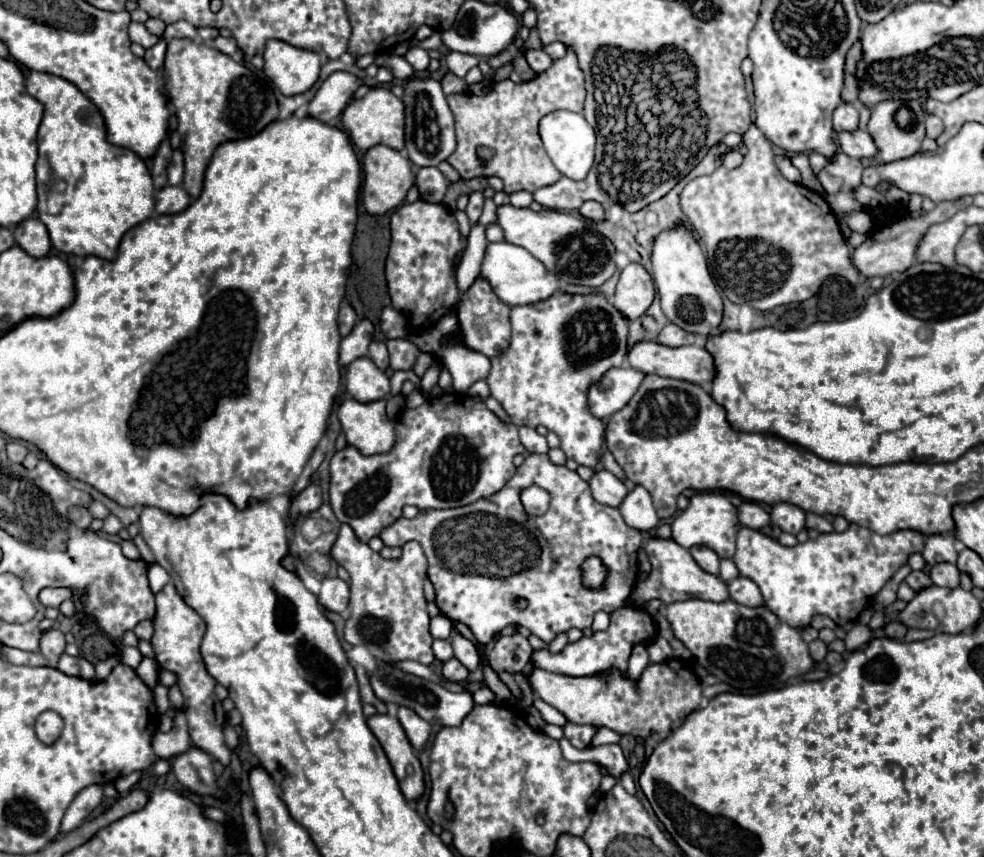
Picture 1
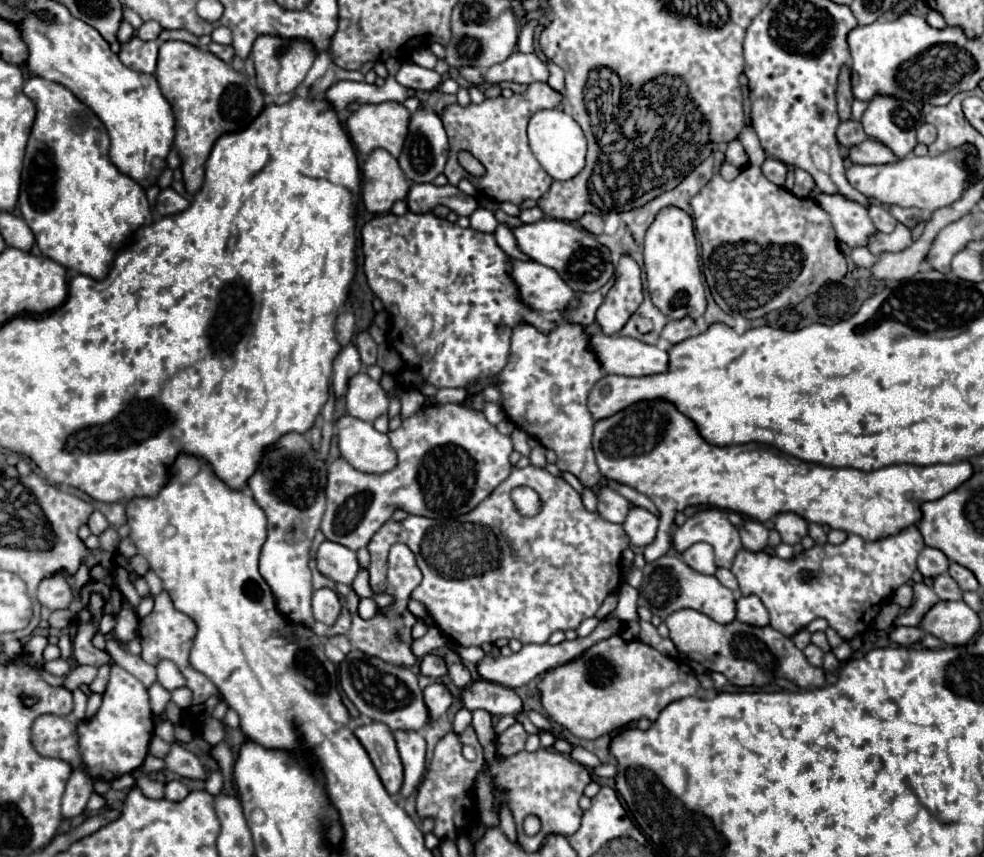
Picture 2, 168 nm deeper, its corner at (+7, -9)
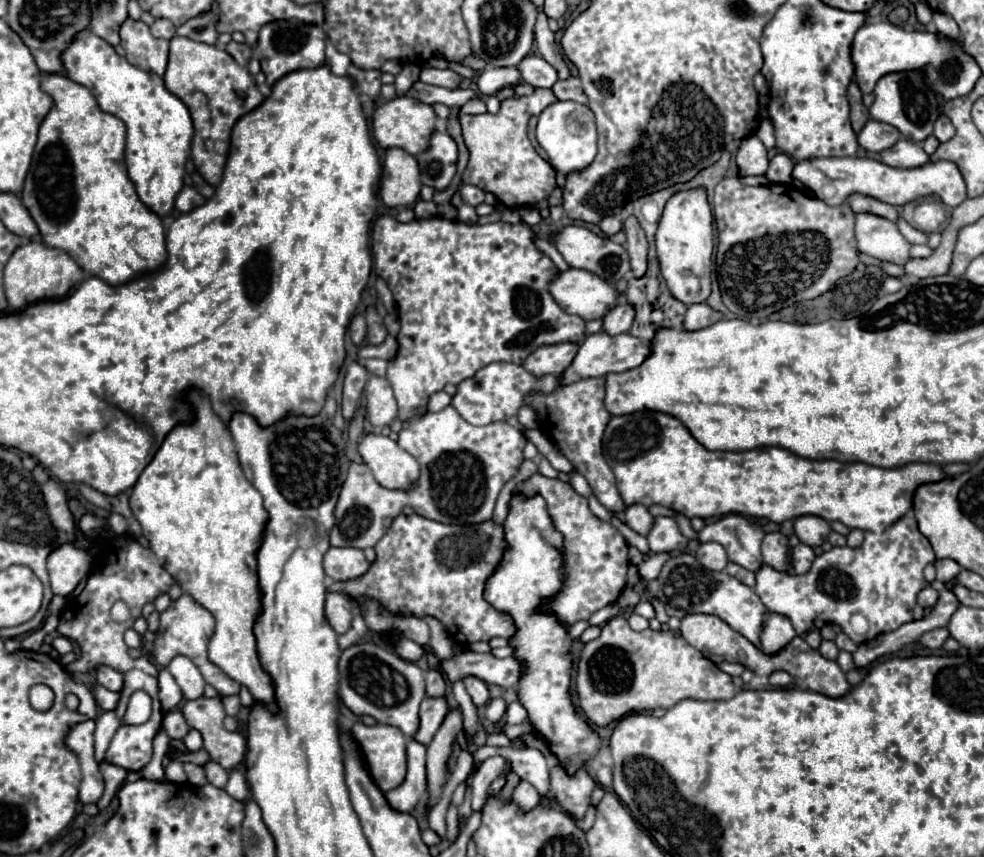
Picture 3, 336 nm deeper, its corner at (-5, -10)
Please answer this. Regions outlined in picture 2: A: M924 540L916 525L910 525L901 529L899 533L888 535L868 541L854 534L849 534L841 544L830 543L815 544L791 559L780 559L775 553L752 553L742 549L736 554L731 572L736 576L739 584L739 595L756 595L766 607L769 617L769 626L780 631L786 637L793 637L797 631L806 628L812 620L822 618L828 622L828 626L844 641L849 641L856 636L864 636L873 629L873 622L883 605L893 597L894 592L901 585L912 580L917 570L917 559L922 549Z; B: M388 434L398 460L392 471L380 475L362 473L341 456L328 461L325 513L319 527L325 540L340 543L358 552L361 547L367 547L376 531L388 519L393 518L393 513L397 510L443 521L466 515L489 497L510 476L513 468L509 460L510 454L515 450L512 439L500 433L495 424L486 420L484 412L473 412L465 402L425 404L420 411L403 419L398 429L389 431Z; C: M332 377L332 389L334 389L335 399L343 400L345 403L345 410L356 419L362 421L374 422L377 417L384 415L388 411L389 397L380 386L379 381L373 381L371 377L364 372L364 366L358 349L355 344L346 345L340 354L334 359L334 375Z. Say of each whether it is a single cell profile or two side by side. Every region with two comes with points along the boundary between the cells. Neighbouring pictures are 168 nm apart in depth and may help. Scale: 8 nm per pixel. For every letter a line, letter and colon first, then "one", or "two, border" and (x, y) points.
A: one
B: one
C: two, border (363, 371), (358, 372), (348, 381), (343, 400)

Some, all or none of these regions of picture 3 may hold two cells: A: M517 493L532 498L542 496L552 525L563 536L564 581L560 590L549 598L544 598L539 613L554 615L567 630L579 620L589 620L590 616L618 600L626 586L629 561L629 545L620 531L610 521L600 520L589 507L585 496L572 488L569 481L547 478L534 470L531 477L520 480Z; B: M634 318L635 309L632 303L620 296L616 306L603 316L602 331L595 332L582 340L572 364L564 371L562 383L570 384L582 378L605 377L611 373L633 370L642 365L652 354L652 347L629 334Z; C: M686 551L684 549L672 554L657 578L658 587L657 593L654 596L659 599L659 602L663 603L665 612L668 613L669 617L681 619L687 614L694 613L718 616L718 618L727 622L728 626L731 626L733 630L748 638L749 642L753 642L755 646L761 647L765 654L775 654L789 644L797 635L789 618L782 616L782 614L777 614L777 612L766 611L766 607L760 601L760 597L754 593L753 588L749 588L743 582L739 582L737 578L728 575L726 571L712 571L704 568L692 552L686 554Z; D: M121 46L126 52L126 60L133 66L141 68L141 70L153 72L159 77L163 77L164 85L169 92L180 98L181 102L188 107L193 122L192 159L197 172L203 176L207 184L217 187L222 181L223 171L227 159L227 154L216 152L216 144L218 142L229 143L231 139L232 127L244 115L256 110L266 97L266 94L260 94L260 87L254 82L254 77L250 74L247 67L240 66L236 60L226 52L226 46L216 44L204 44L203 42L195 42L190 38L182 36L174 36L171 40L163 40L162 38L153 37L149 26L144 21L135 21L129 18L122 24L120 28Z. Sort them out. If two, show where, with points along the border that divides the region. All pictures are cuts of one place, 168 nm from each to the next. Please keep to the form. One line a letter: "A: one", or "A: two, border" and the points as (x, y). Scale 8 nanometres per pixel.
A: one
B: two, border (602, 331), (611, 335), (628, 333)
C: two, border (767, 611), (763, 615), (759, 633), (761, 646)
D: two, border (169, 41), (168, 59), (163, 76)

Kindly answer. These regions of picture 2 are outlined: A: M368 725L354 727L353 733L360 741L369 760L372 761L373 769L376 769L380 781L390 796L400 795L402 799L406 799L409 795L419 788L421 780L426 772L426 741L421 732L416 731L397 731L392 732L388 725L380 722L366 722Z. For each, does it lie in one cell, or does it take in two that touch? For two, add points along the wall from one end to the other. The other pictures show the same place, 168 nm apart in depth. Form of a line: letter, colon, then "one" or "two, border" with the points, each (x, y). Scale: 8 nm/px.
A: two, border (393, 732), (393, 738), (403, 767), (403, 778), (397, 793)

